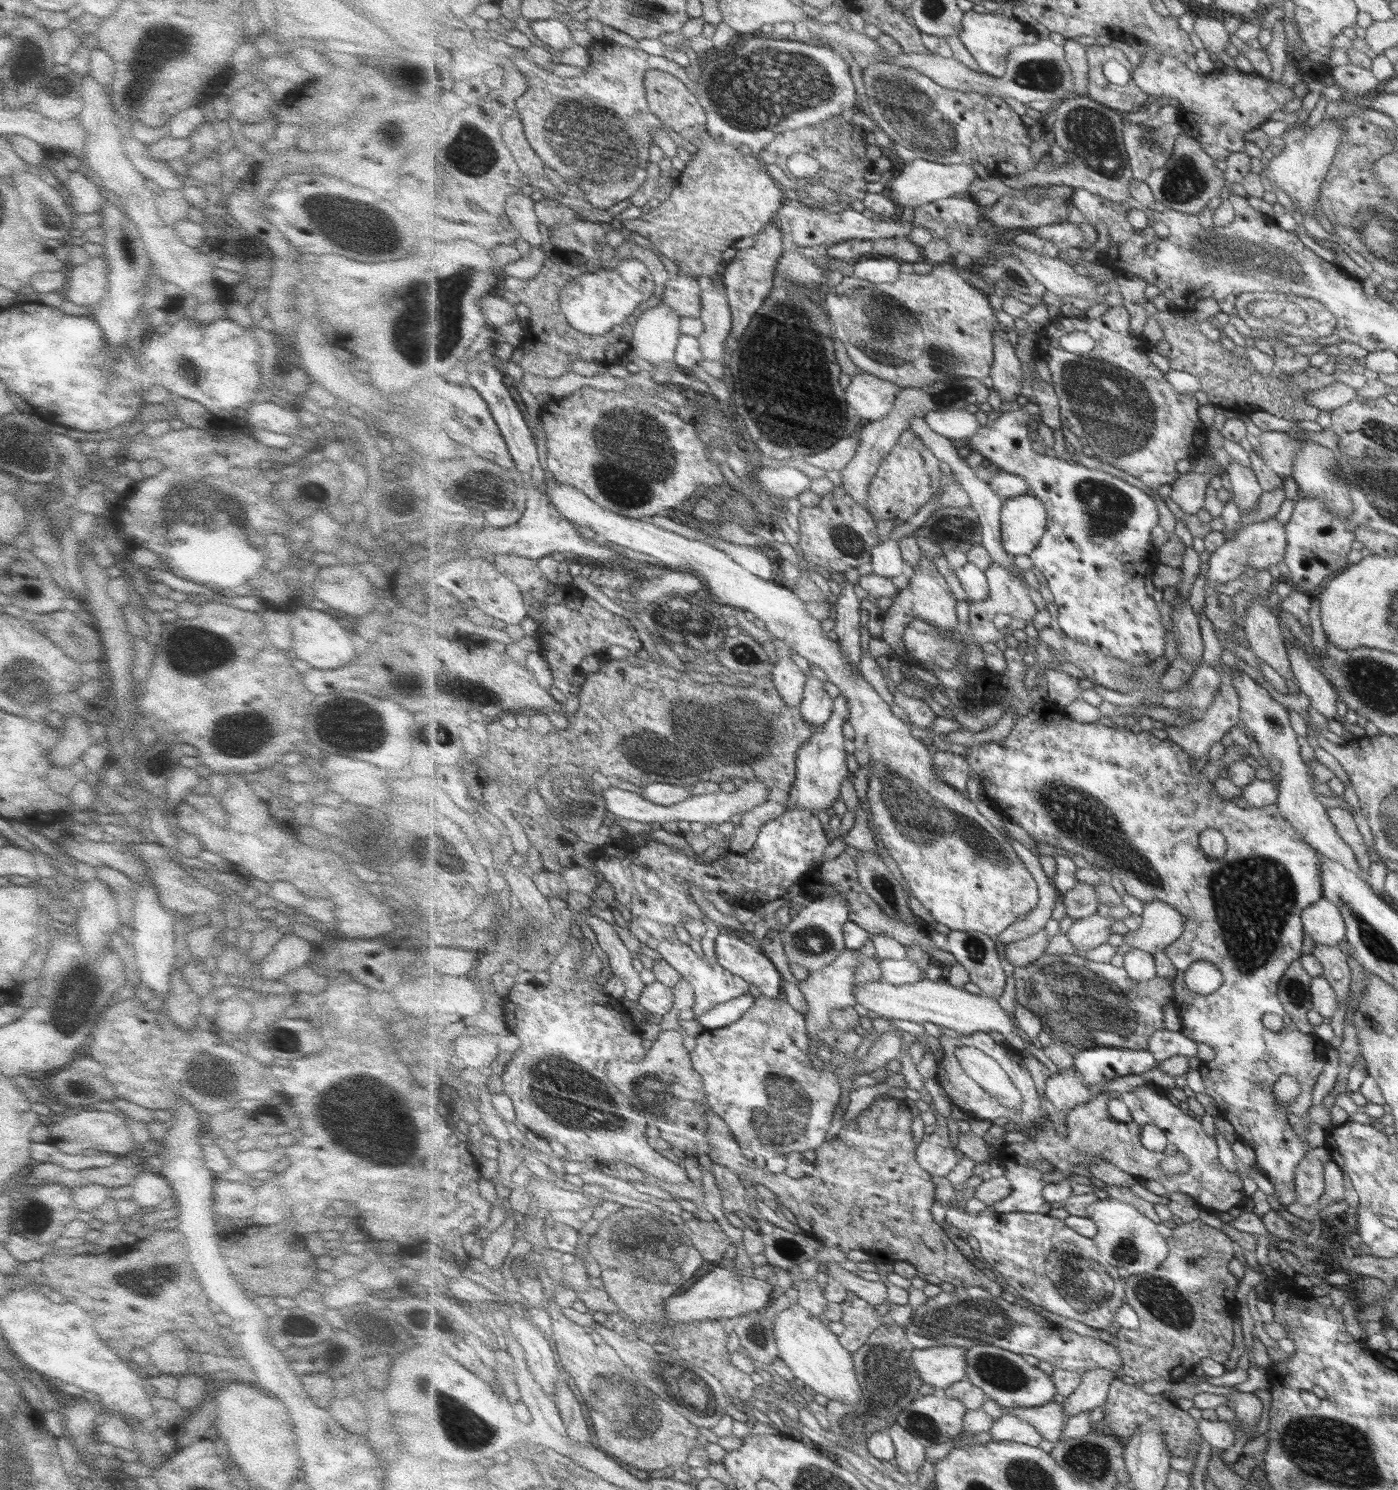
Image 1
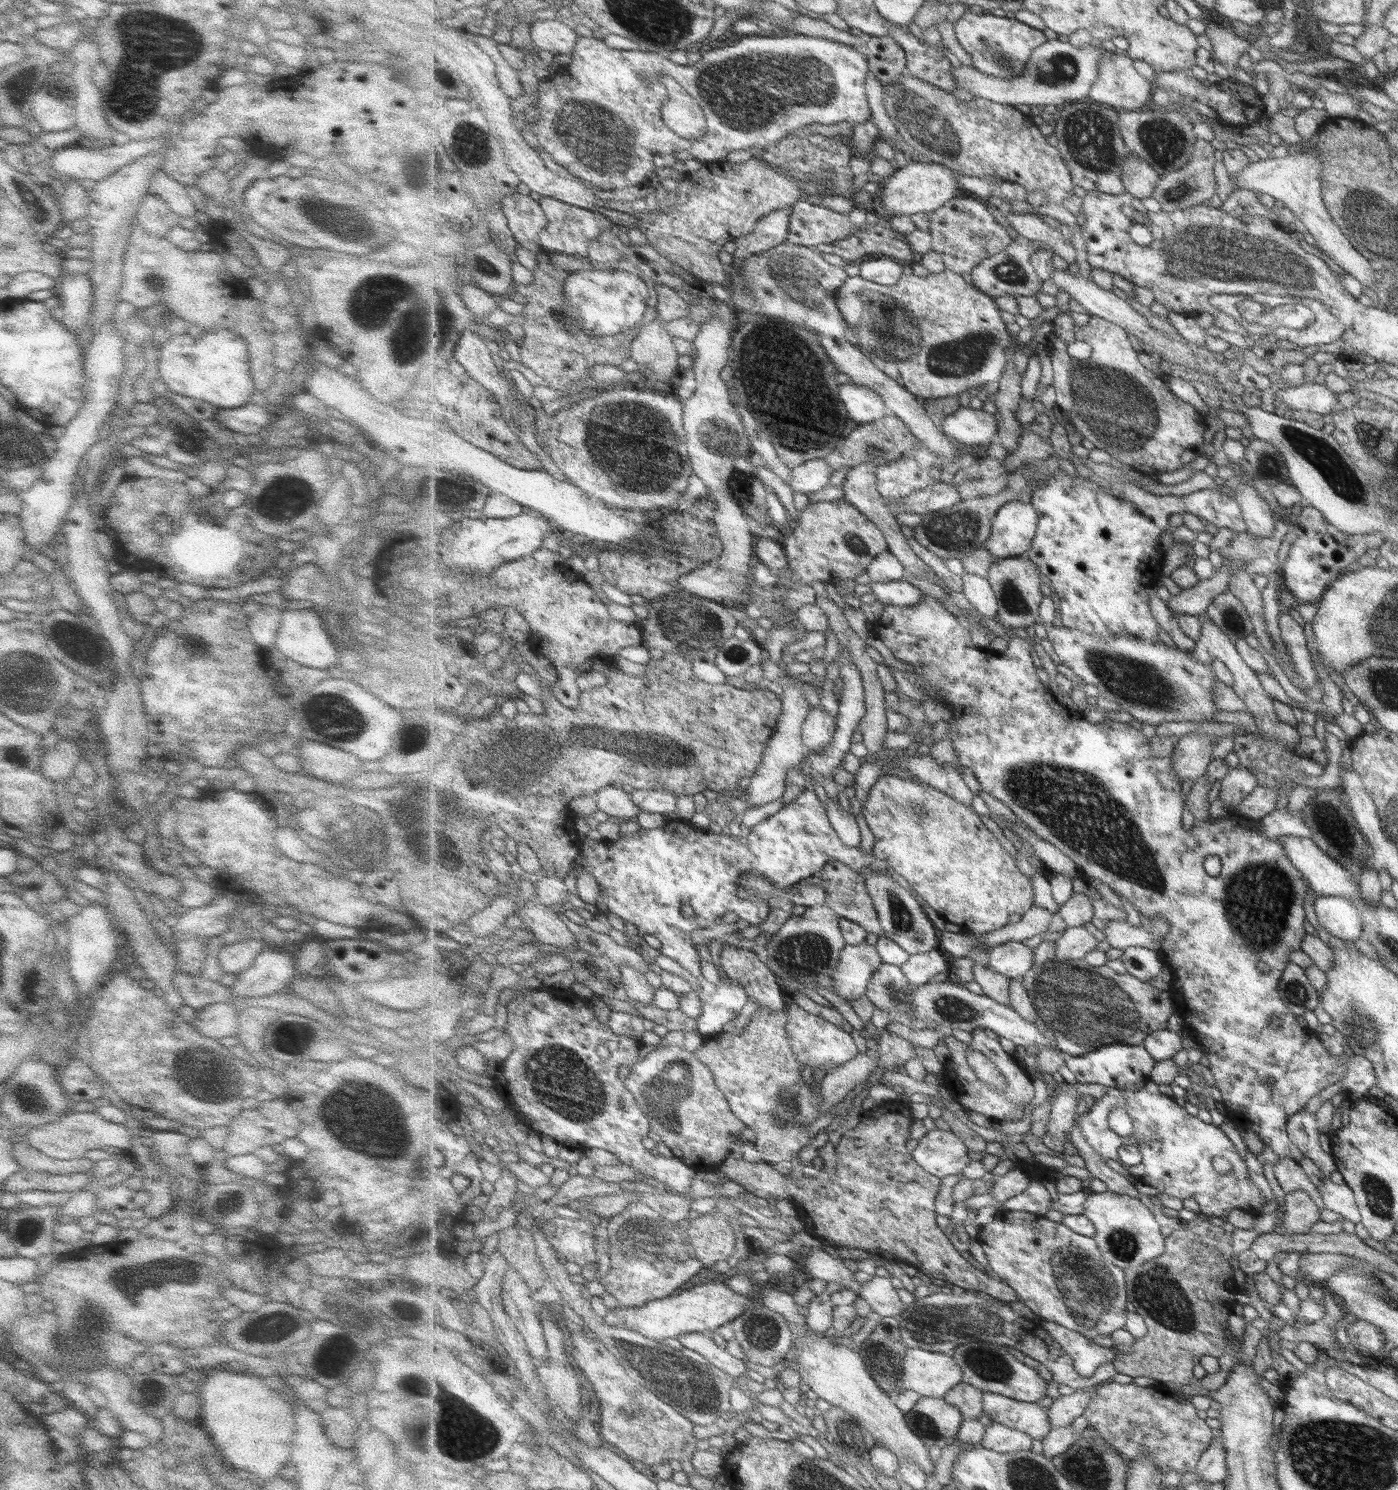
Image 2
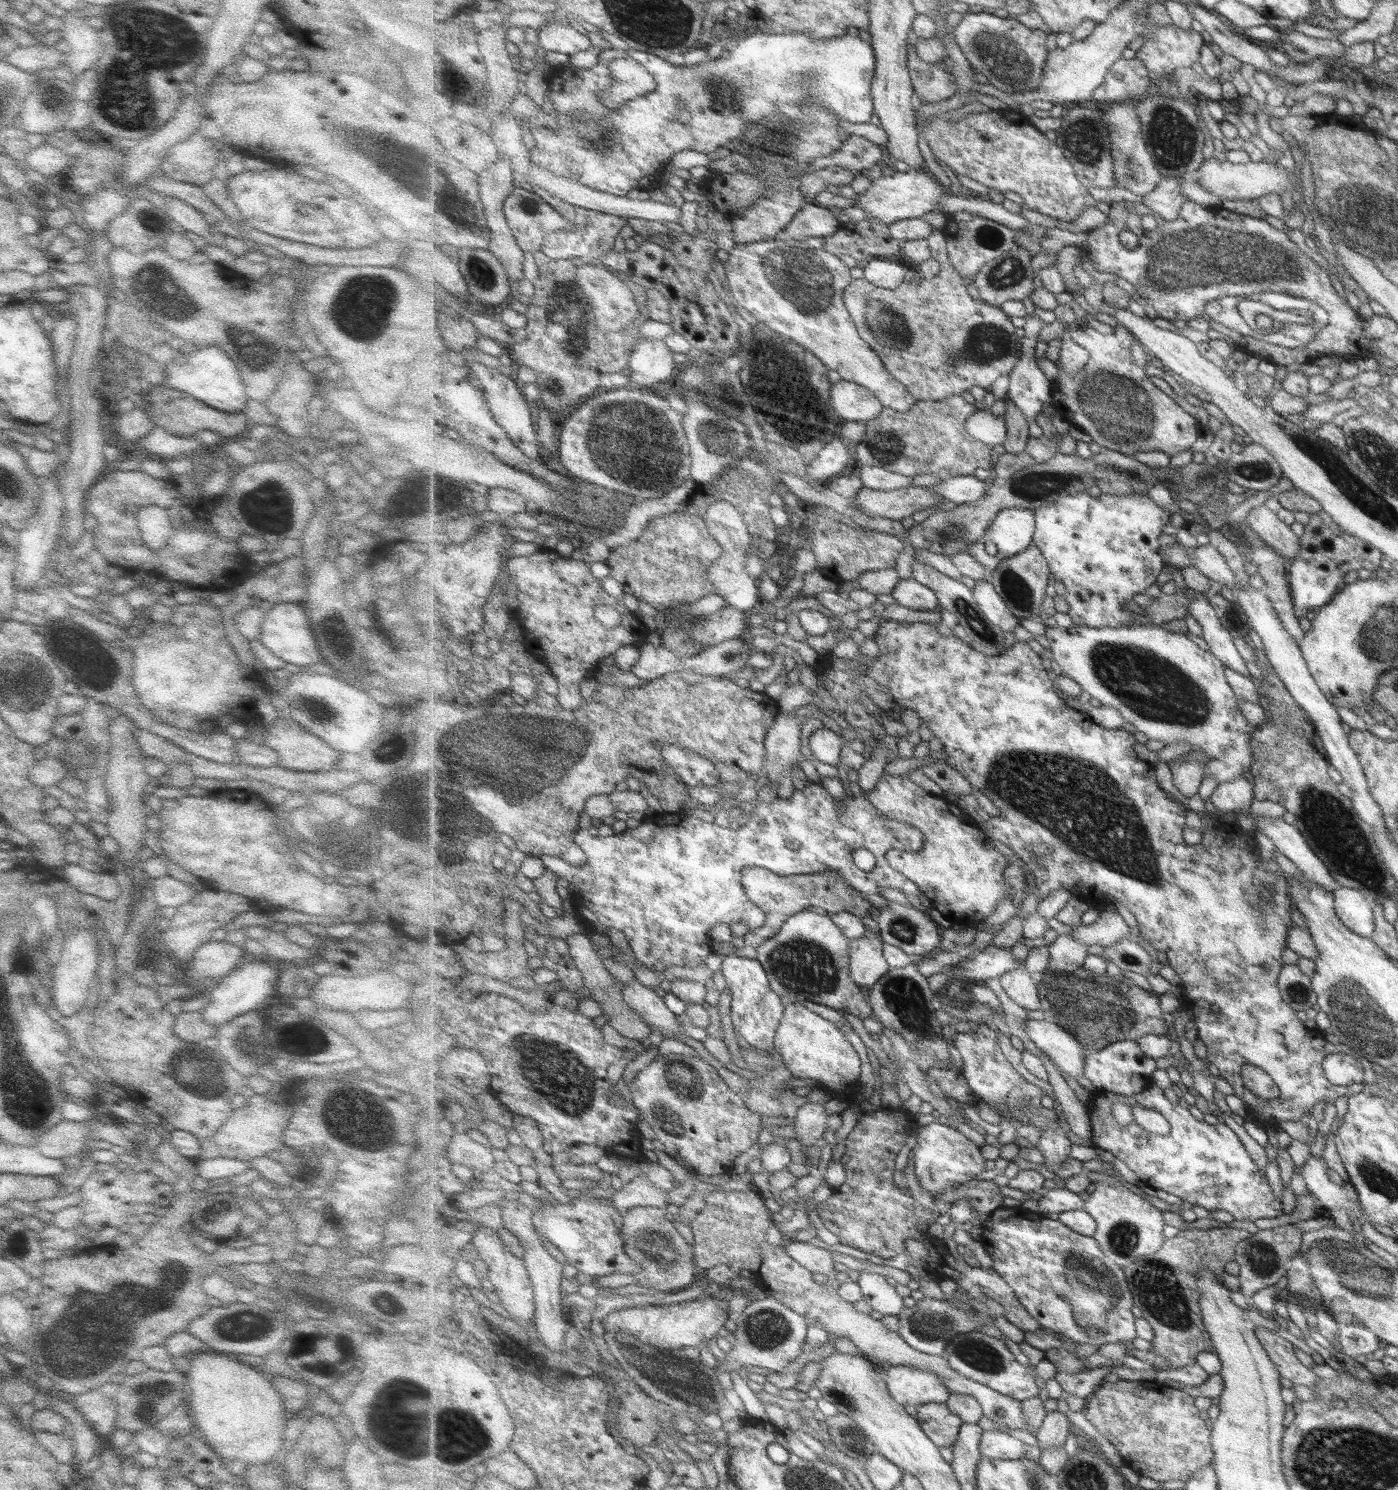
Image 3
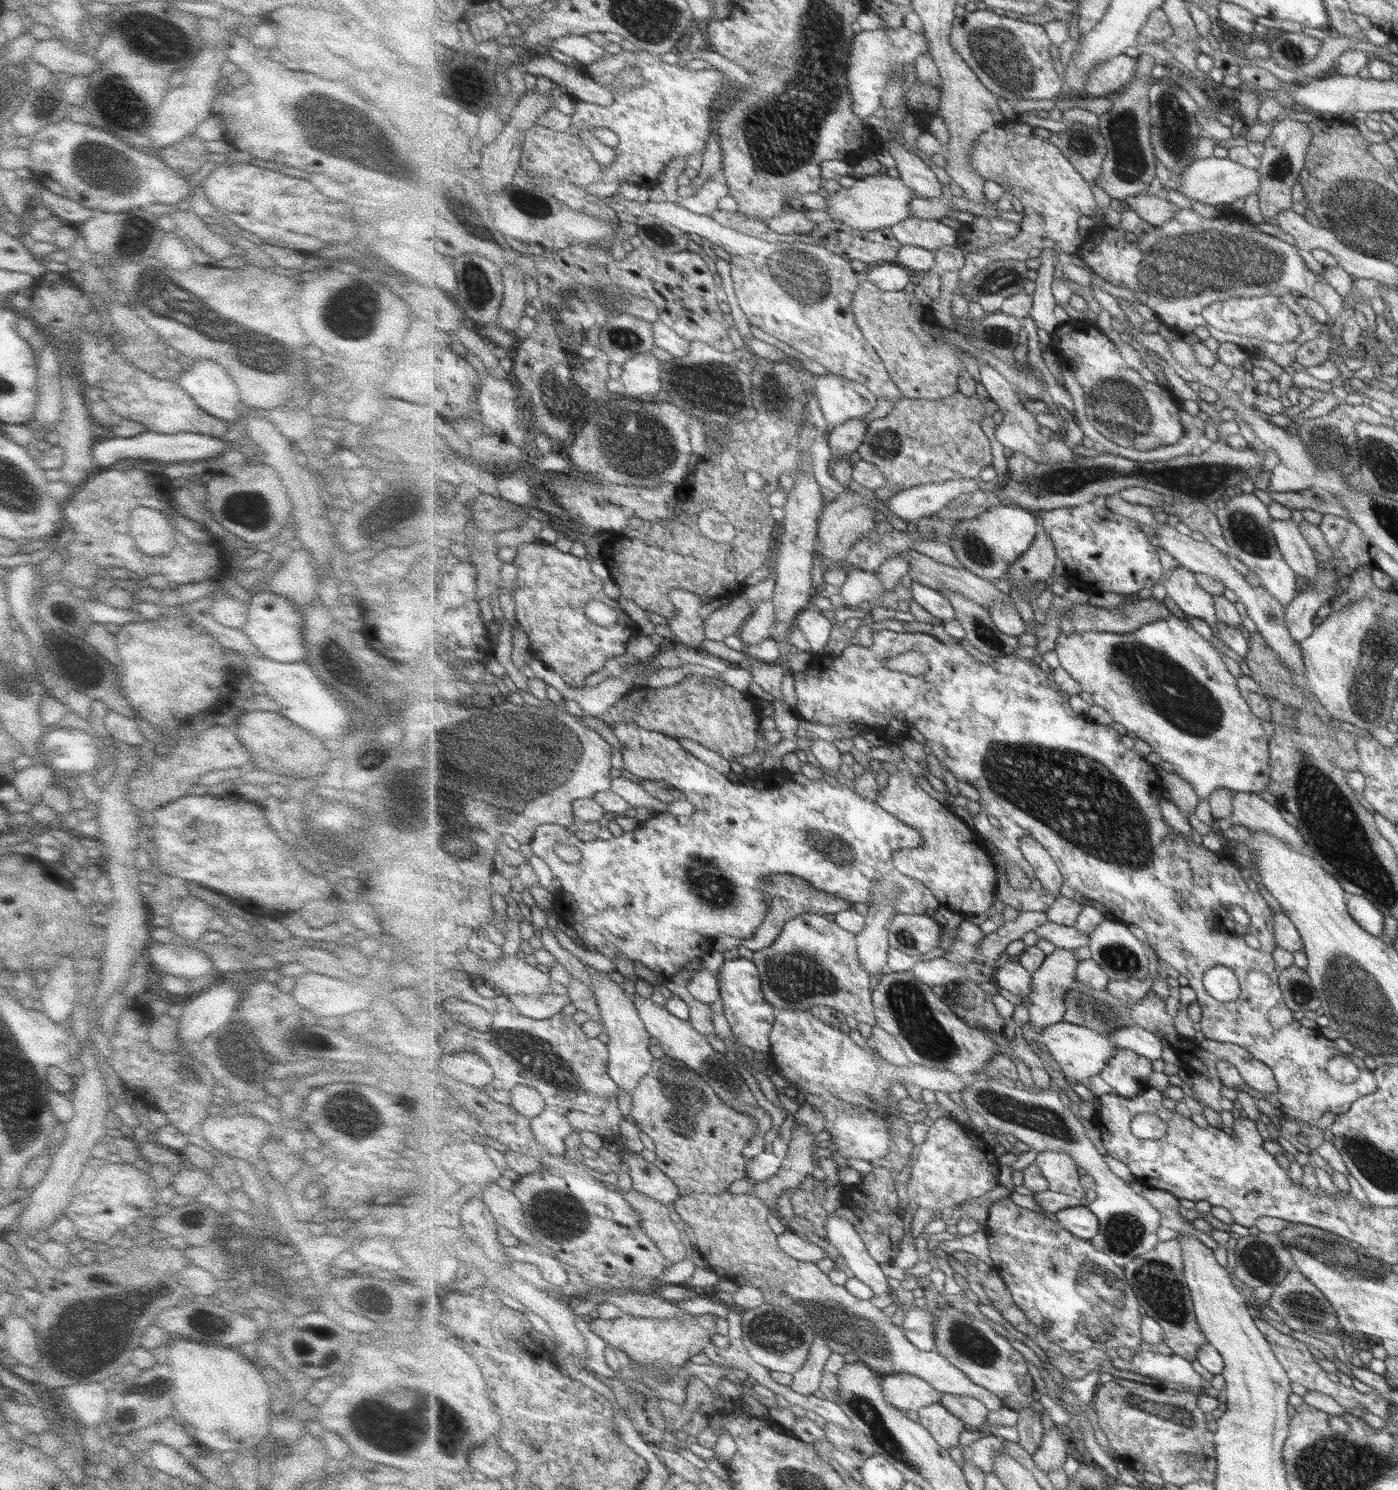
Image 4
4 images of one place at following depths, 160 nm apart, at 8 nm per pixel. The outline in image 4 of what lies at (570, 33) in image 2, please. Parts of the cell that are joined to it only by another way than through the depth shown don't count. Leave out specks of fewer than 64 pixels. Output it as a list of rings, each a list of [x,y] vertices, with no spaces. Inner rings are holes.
[[[562,36],[559,40],[553,40],[552,46],[557,48],[555,50],[578,60],[583,67],[597,62],[607,54],[602,46],[595,44],[587,36]]]

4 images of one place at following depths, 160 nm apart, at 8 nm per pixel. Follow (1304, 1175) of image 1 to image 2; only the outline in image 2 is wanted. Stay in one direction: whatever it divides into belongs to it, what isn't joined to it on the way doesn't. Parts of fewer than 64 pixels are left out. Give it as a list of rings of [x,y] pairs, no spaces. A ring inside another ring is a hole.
[[[1307,1192],[1286,1193],[1284,1208],[1285,1228],[1282,1229],[1283,1235],[1309,1232],[1320,1221],[1321,1210]]]

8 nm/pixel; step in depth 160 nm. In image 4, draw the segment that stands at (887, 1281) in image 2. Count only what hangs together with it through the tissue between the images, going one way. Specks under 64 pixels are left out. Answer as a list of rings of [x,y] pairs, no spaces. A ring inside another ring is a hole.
[[[831,1216],[825,1229],[828,1241],[845,1260],[853,1277],[867,1284],[873,1290],[874,1296],[895,1300],[881,1264],[869,1254],[865,1241],[861,1233],[855,1230],[855,1226],[841,1216]]]

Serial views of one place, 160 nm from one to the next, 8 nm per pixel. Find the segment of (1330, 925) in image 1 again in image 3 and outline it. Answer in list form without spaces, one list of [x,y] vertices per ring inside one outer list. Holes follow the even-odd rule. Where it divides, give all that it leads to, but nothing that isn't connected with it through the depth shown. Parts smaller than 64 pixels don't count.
[[[1334,887],[1334,913],[1353,934],[1368,939],[1374,929],[1371,901],[1352,888]]]

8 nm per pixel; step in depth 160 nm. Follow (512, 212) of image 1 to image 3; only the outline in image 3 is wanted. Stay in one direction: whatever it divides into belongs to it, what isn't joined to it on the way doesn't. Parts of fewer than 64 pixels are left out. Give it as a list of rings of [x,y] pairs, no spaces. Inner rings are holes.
[[[525,185],[513,190],[505,200],[504,210],[519,247],[531,254],[544,246],[551,232],[572,229],[556,208],[541,200]]]

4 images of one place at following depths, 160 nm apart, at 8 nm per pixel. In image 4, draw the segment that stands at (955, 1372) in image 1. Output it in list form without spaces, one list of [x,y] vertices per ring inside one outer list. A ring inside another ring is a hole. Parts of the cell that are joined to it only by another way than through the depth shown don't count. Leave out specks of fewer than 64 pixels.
[[[902,1372],[884,1376],[882,1386],[885,1398],[903,1412],[918,1412],[932,1404],[941,1403],[943,1397],[942,1392],[925,1379]]]

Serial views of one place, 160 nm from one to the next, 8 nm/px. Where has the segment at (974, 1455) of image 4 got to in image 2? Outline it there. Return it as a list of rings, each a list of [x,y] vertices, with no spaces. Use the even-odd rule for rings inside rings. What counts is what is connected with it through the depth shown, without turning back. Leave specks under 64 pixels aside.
[[[993,1423],[986,1430],[981,1446],[989,1450],[995,1450],[1001,1454],[1011,1454],[1012,1452],[1027,1452],[1033,1446],[1033,1437],[1025,1432],[1011,1429],[1007,1426]]]

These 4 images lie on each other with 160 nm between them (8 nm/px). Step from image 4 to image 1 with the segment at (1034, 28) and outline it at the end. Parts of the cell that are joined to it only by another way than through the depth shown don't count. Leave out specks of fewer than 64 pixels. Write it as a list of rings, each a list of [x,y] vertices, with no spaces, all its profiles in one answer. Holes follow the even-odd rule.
[[[970,10],[964,12],[962,25],[959,35],[964,45],[971,51],[982,72],[996,77],[1002,77],[1008,72],[1008,56],[1016,46],[1036,43],[1040,40],[1031,26],[1021,23],[1009,13],[979,14],[975,10]]]

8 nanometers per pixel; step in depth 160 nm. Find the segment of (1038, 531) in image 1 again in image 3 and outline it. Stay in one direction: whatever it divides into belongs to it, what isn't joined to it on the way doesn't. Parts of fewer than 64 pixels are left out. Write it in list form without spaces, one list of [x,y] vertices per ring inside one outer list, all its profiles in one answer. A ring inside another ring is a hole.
[[[1006,508],[989,525],[987,532],[970,544],[969,552],[989,572],[1001,561],[1023,553],[1032,545],[1036,533],[1036,514],[1028,508]]]

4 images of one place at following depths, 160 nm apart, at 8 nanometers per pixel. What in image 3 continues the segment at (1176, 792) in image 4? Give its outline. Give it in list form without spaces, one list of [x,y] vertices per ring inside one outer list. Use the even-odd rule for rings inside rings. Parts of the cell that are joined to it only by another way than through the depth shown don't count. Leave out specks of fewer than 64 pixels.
[[[1195,760],[1181,761],[1181,763],[1169,761],[1168,763],[1177,791],[1185,798],[1193,798],[1195,794],[1199,794],[1205,777],[1204,764]]]

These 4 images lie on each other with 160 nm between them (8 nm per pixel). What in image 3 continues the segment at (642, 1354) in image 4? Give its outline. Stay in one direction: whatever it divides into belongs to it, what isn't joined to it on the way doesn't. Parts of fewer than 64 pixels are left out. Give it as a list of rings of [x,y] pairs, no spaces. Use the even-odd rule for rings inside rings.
[[[675,1296],[668,1299],[665,1305],[623,1307],[620,1310],[610,1311],[601,1323],[606,1332],[615,1335],[618,1332],[633,1334],[640,1342],[681,1354],[685,1346],[699,1349],[700,1346],[718,1337],[717,1332],[725,1326],[727,1317],[733,1317],[725,1305],[725,1302],[718,1301],[715,1296],[691,1301],[682,1301]]]

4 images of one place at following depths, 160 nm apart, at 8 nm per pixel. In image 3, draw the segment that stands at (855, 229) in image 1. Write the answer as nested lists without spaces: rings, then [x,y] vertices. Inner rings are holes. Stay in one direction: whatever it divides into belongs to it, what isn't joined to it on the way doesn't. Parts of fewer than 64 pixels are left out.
[[[807,201],[801,212],[789,222],[783,234],[785,238],[795,241],[827,238],[843,227],[837,220],[836,210],[821,208],[812,201]]]

